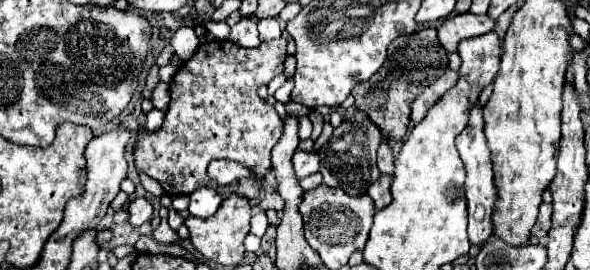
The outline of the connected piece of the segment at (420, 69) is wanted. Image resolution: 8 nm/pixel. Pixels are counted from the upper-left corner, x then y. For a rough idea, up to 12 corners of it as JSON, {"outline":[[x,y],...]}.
{"outline":[[435,28],[399,36],[353,88],[389,140],[409,130],[417,94],[447,70]]}

